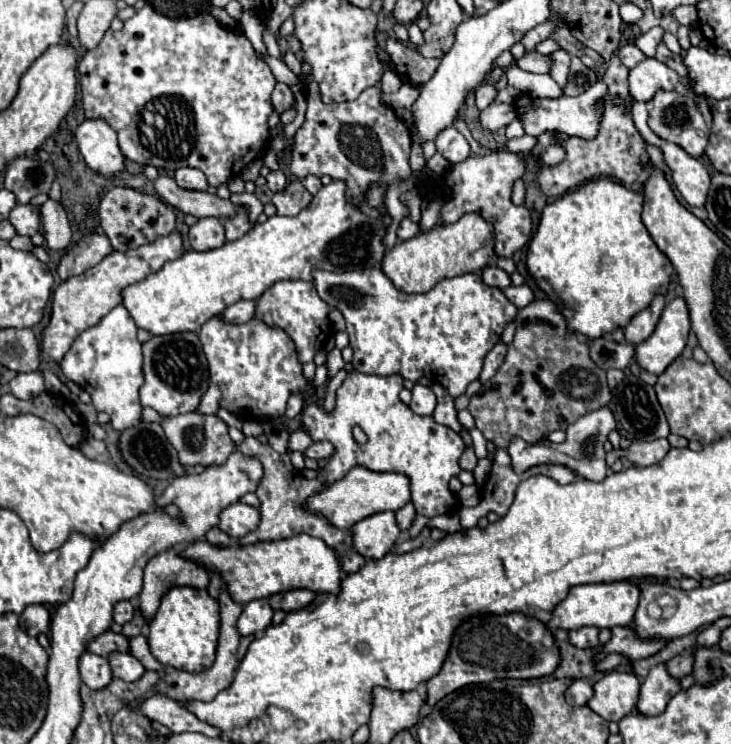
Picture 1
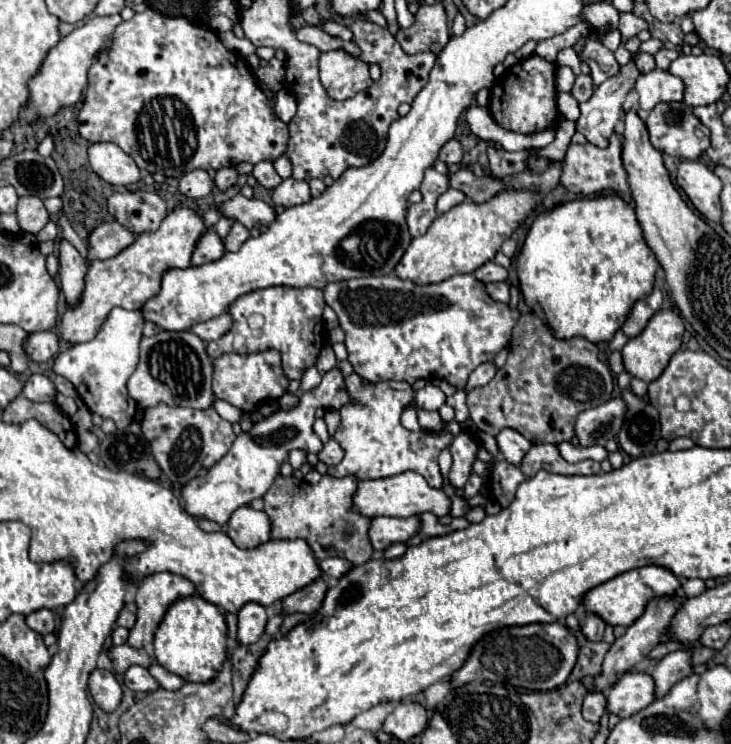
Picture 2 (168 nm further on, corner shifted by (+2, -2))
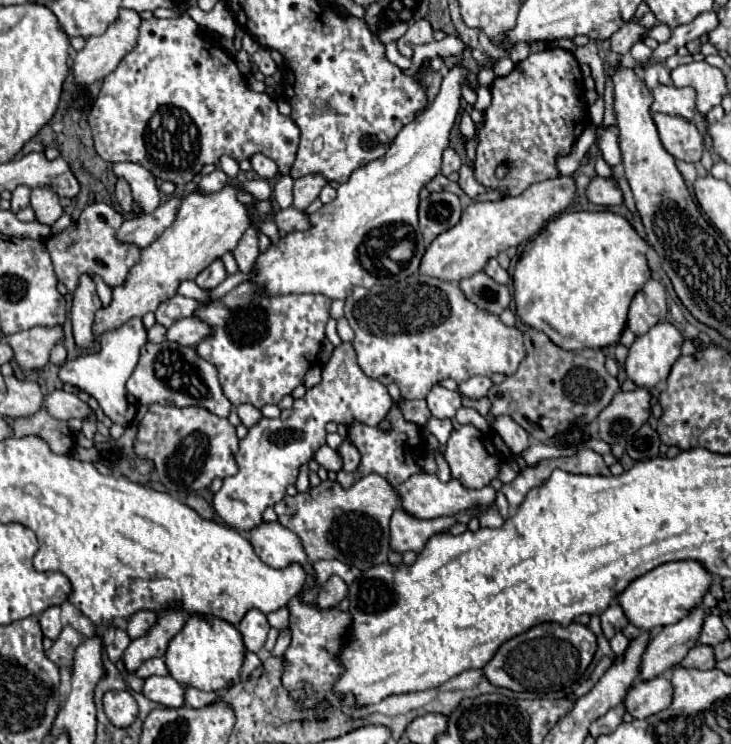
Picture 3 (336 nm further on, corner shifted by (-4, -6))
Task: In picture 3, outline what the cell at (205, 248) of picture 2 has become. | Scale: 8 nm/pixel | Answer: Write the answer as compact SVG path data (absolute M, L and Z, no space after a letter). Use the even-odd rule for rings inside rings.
M215 260L207 270L203 270L197 278L195 278L195 284L201 288L201 290L213 290L217 288L223 280L225 280L227 272L223 268L223 262L221 260Z

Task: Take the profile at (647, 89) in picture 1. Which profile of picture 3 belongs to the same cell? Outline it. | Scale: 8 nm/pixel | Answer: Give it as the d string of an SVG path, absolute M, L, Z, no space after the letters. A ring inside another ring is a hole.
M657 86L653 90L651 112L663 112L669 116L679 116L683 120L691 120L695 114L695 90L675 88L675 86Z

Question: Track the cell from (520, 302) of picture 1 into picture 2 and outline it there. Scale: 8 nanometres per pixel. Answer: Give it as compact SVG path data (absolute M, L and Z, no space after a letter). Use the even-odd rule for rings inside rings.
M495 282L495 284L487 284L489 296L497 302L509 302L509 284L507 282Z

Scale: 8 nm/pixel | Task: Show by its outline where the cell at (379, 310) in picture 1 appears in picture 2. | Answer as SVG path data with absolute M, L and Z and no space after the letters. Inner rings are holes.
M395 274L389 276L365 276L341 282L329 282L323 288L327 306L331 306L339 318L341 328L345 330L345 346L349 352L349 362L353 370L369 380L405 380L413 384L419 378L437 376L455 388L465 388L469 374L481 364L491 362L501 348L509 346L511 330L519 310L509 308L503 302L493 300L487 294L485 284L481 284L473 274L455 274L439 284L417 286L409 280L401 280Z

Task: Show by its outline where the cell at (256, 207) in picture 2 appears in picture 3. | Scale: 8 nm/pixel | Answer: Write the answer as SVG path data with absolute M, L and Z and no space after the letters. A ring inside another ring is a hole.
M293 206L279 210L275 214L275 224L279 226L279 230L285 232L295 232L295 230L309 230L311 228L311 220L309 214L305 210L297 210Z

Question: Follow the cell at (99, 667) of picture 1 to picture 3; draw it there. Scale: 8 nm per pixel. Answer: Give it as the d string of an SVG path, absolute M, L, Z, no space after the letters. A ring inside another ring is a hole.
M127 690L107 692L103 698L103 708L109 722L117 728L127 728L137 718L137 702Z

